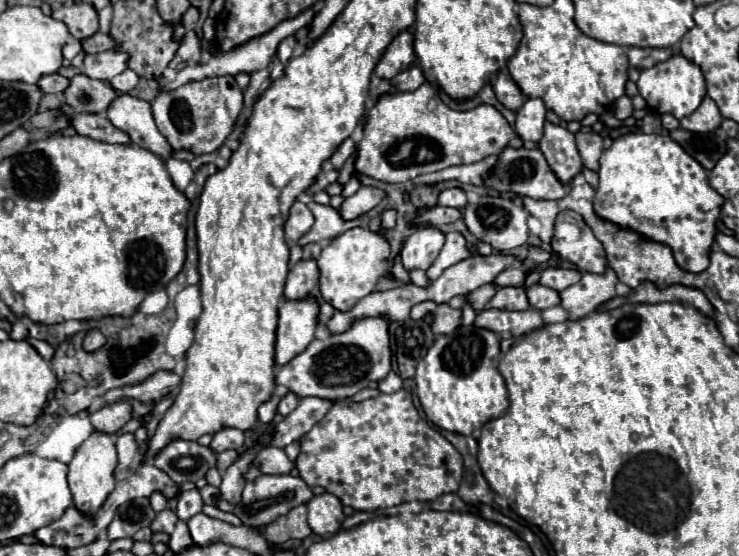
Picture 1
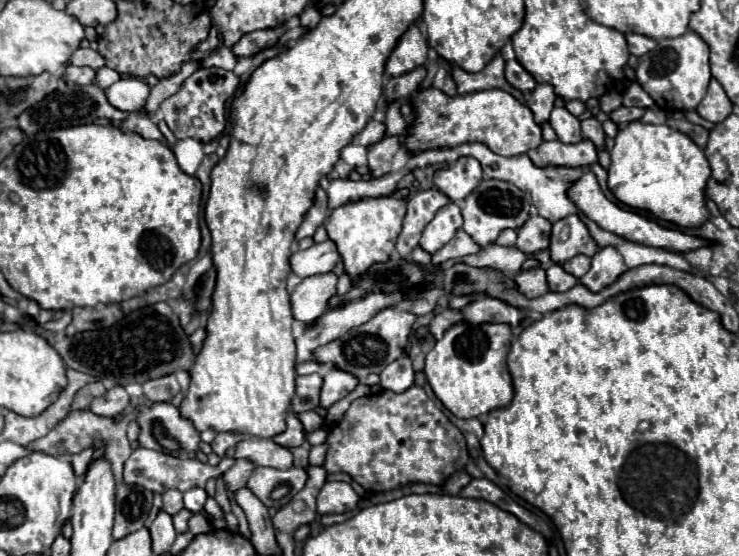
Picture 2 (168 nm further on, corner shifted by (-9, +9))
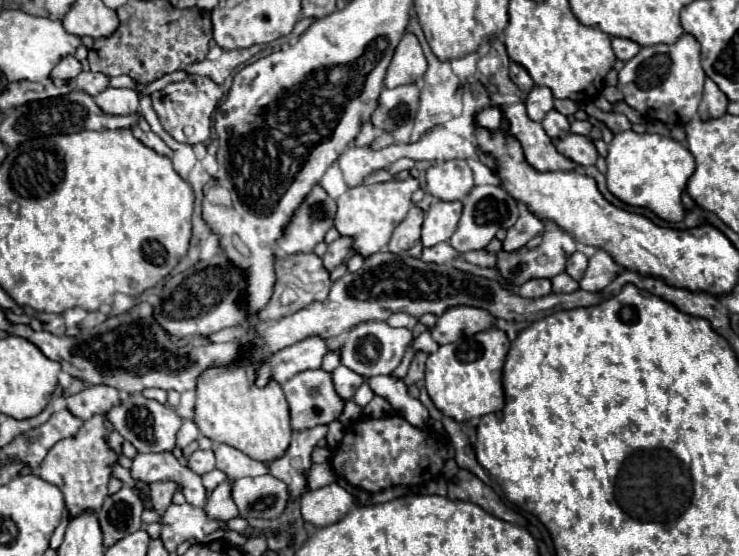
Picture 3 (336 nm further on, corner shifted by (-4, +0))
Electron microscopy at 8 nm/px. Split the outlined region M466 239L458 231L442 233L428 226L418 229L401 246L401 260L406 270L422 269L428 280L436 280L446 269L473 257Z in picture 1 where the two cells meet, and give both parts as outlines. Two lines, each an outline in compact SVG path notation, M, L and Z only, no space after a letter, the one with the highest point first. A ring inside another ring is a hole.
M433 226L418 229L401 246L401 260L406 270L428 269L438 257L445 242L445 233Z
M458 231L446 233L445 242L438 257L436 257L436 260L432 262L432 265L428 269L425 269L428 280L438 279L442 275L442 272L452 267L452 265L473 257L470 249L466 247L466 242L466 239Z

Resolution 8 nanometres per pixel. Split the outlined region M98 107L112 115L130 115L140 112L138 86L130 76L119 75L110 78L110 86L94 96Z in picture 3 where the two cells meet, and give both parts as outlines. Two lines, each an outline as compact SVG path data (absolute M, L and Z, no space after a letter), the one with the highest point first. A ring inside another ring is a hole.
M119 75L110 78L110 86L115 88L127 88L127 89L138 89L135 81L130 76Z
M108 86L102 93L94 96L94 101L97 101L101 111L112 115L125 116L140 112L138 89Z

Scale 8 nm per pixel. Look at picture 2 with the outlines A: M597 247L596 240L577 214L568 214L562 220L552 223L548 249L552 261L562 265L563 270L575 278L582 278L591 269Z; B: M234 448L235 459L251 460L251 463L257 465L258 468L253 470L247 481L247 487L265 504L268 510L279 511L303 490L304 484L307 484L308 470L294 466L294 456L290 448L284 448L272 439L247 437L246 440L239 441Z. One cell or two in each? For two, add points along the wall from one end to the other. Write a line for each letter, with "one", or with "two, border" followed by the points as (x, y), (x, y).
A: two, border (591, 257), (577, 254), (562, 265)
B: two, border (293, 465), (285, 469), (270, 466), (258, 467)

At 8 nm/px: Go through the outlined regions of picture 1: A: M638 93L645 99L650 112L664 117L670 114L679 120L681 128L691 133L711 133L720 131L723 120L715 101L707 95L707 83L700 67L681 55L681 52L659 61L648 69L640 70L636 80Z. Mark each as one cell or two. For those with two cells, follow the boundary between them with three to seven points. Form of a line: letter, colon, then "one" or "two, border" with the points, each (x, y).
A: two, border (706, 93), (692, 112), (678, 119)

